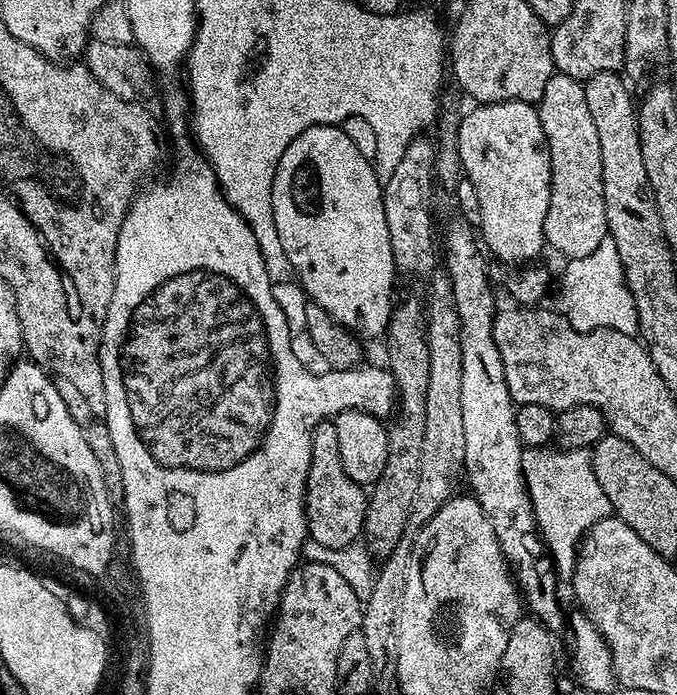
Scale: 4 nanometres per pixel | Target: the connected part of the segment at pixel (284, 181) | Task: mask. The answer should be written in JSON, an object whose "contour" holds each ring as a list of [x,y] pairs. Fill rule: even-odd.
{"contour":[[[323,124],[302,130],[302,134],[286,146],[286,154],[282,154],[282,162],[278,162],[272,201],[278,239],[286,250],[286,258],[290,258],[292,275],[296,283],[304,287],[309,301],[322,306],[330,318],[361,338],[383,337],[392,316],[392,283],[398,279],[398,273],[394,250],[390,250],[390,230],[386,230],[384,189],[376,177],[373,161],[362,158],[354,142],[346,138],[343,127]]]}

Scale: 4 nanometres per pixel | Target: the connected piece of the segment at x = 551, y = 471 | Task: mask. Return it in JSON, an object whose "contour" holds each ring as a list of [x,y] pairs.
{"contour":[[[525,447],[522,454],[522,470],[536,515],[536,524],[544,537],[546,551],[556,566],[556,575],[568,578],[576,568],[576,558],[588,531],[598,521],[613,515],[613,511],[602,486],[598,486],[598,478],[594,478],[591,451],[587,448],[553,448]]]}

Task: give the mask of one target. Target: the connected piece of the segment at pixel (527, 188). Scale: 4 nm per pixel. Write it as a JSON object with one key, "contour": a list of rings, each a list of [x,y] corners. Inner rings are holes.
{"contour":[[[517,100],[481,104],[473,109],[469,116],[465,115],[461,119],[458,130],[458,154],[463,175],[470,182],[474,182],[478,202],[482,205],[478,232],[482,237],[483,247],[489,253],[492,251],[506,264],[527,265],[535,261],[532,259],[540,251],[545,251],[544,223],[546,210],[550,206],[550,150],[542,130],[540,113],[533,105]]]}

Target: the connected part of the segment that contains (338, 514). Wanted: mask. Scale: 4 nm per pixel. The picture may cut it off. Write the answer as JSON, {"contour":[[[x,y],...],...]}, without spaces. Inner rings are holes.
{"contour":[[[331,419],[318,422],[312,431],[310,438],[310,470],[304,487],[304,517],[308,523],[308,536],[318,546],[330,546],[331,548],[345,548],[357,543],[361,539],[366,518],[366,506],[368,497],[365,489],[346,470],[342,470],[342,462],[338,458],[338,430]]]}

